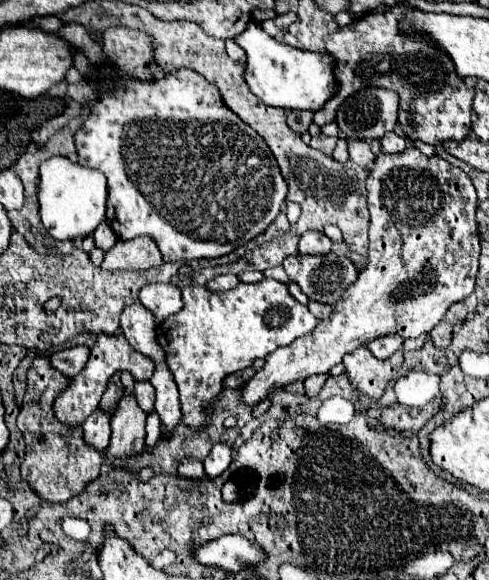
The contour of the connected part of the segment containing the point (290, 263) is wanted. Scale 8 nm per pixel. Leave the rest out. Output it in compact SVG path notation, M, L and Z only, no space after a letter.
M329 252L325 256L307 256L307 254L295 254L283 260L283 268L289 276L291 282L299 284L299 288L315 302L323 302L323 304L335 304L339 300L339 296L347 290L347 286L351 286L357 276L359 270L353 266L353 262L345 256L339 256L335 252Z

